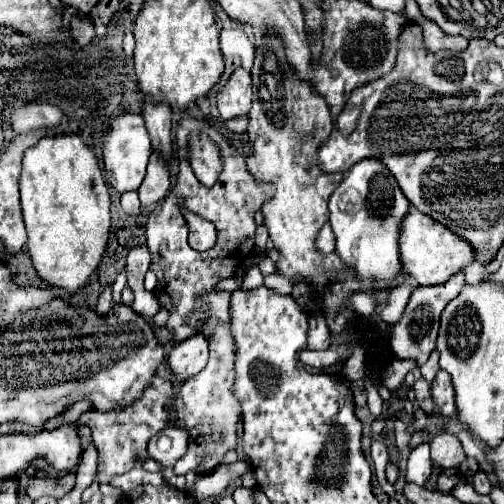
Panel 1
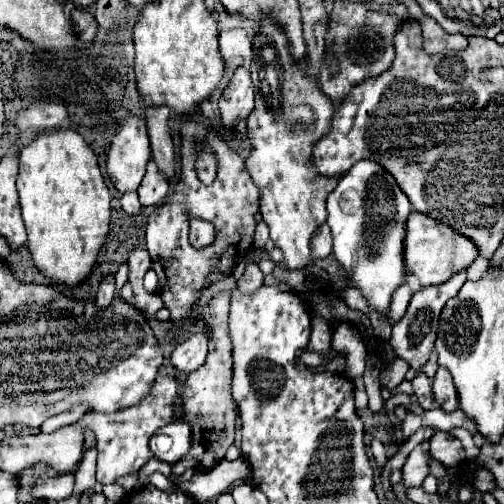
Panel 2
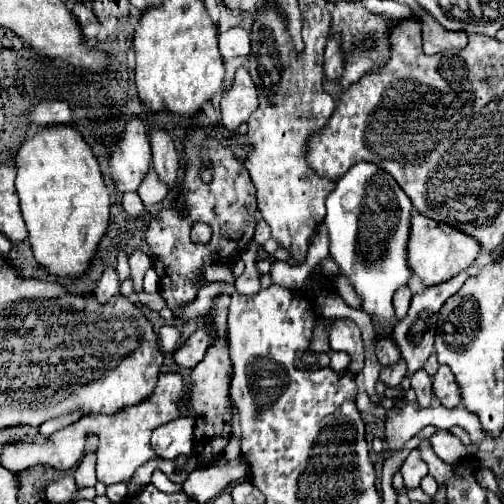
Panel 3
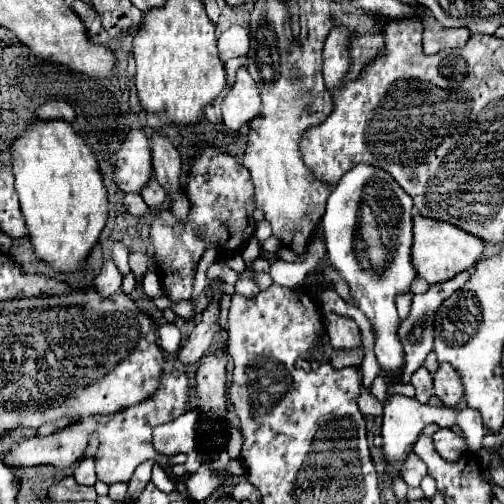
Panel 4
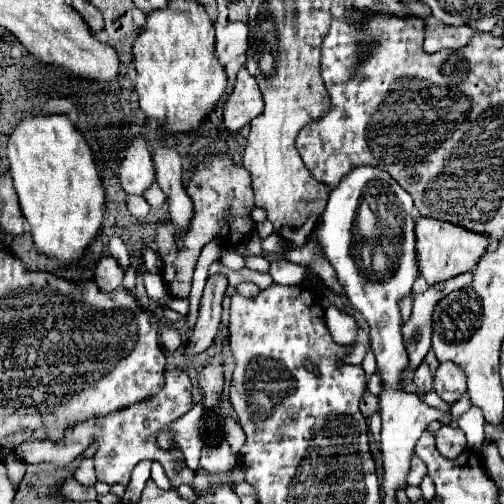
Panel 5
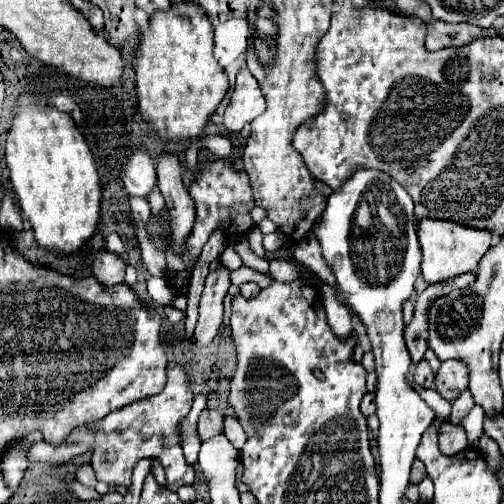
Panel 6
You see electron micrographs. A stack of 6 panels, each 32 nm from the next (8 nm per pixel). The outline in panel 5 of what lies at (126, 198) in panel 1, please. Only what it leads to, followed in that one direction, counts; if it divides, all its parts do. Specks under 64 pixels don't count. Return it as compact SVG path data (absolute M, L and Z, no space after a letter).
M128 196L128 208L130 208L132 216L138 218L138 220L146 218L148 212L150 212L150 206L142 196Z

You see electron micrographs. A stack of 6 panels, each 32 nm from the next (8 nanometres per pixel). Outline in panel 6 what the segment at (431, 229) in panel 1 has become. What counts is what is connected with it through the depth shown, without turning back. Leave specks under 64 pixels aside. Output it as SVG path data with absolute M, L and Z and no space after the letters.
M428 218L428 220L418 222L418 240L422 246L422 276L426 278L428 284L434 284L434 282L460 276L464 272L474 272L482 256L492 244L492 232L470 228L458 222Z

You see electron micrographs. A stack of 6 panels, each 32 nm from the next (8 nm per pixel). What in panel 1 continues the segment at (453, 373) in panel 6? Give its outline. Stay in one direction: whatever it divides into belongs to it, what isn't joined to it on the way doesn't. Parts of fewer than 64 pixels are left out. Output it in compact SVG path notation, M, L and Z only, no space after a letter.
M438 370L434 382L432 382L432 398L438 406L438 410L446 416L456 412L456 394L450 380L450 374L446 370Z

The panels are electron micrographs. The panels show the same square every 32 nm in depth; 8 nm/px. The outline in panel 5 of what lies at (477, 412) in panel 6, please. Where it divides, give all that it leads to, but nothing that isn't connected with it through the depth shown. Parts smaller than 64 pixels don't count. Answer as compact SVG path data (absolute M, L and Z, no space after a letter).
M472 406L466 414L462 414L458 420L458 426L468 436L468 448L474 452L480 452L480 444L484 440L484 416L480 408Z

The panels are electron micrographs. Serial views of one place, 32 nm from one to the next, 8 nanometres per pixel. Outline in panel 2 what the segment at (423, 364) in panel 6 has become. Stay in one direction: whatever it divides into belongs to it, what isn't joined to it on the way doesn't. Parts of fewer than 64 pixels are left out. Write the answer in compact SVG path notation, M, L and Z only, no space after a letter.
M418 372L414 378L412 378L412 388L414 388L414 394L418 398L418 404L428 410L432 408L432 380L424 374L424 372Z

